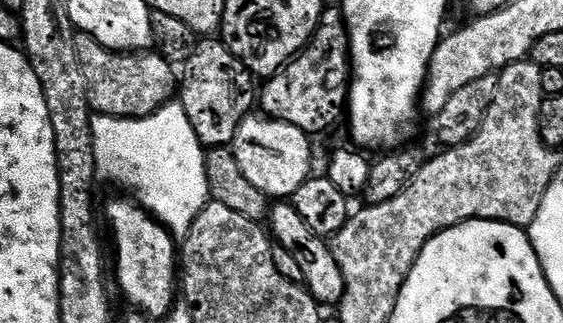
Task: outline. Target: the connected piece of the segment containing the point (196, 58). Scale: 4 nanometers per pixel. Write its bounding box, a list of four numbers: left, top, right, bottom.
[179,42,255,149]

